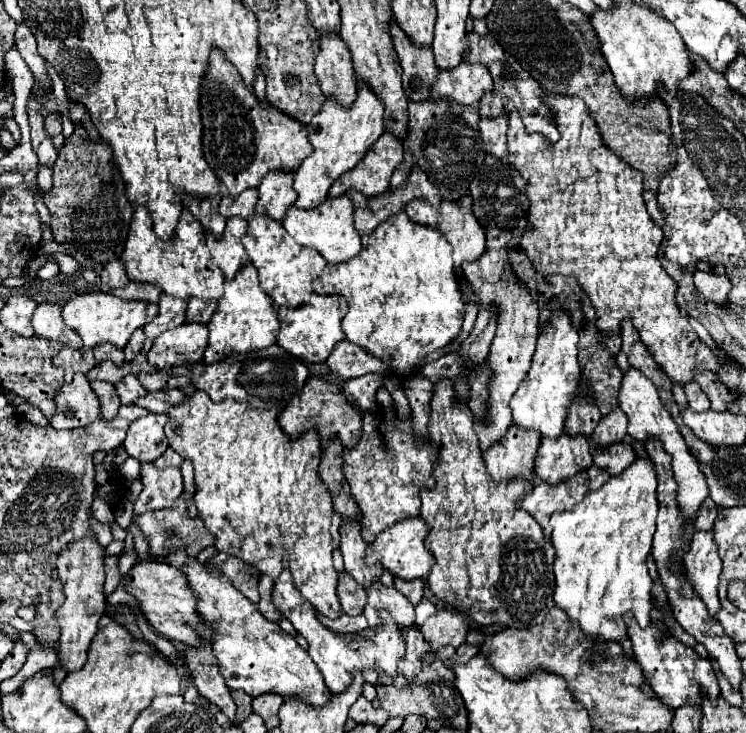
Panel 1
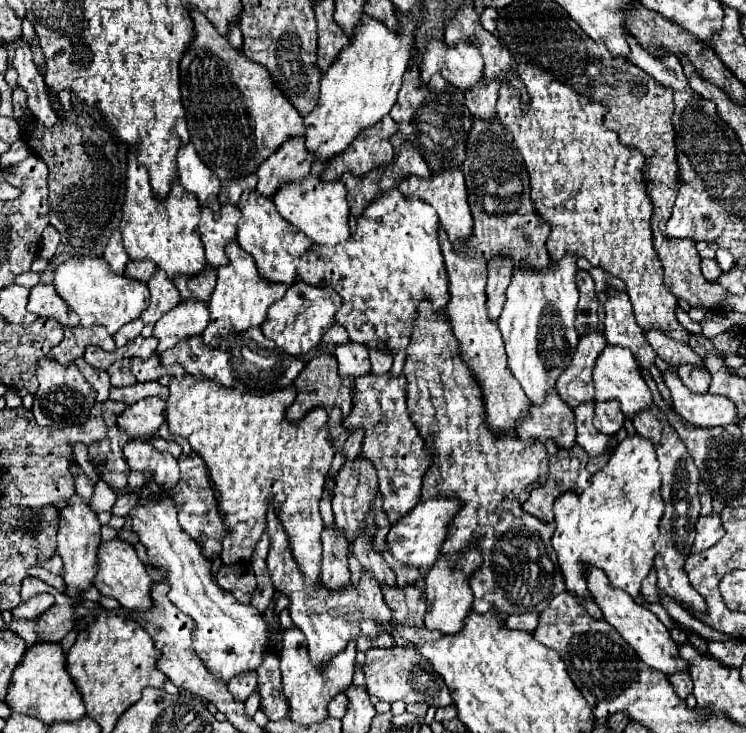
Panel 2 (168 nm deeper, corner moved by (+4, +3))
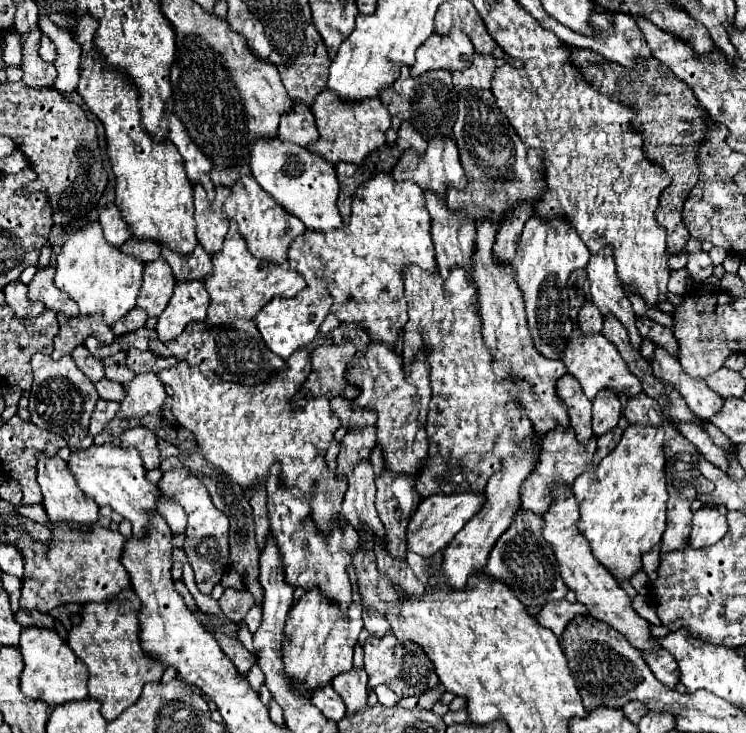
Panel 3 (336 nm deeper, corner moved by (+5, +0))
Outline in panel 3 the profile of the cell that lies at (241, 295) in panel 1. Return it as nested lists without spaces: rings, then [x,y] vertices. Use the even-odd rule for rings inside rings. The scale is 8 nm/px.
[[[235,223],[229,225],[223,247],[219,255],[211,257],[211,261],[213,261],[213,273],[205,279],[205,289],[211,297],[209,313],[205,319],[207,327],[229,325],[235,323],[237,319],[253,319],[275,295],[295,297],[305,287],[305,281],[295,271],[291,271],[287,263],[271,265],[263,263],[261,259],[255,259],[247,251],[247,245],[241,239]]]

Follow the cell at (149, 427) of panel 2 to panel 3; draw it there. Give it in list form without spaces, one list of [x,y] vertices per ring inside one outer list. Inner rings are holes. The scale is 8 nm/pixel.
[[[155,373],[135,375],[133,381],[125,383],[125,389],[127,397],[117,411],[119,419],[129,419],[131,415],[157,415],[167,399],[165,385]]]

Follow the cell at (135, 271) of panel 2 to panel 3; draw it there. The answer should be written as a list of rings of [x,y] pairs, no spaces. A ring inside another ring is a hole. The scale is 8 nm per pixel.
[[[129,239],[123,247],[121,253],[125,255],[133,255],[143,263],[151,263],[155,259],[159,259],[161,247],[157,247],[157,243],[137,243],[137,239]]]

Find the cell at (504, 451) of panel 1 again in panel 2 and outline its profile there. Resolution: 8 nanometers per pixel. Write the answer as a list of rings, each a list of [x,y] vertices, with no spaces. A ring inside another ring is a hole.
[[[438,232],[438,242],[442,248],[444,264],[448,270],[448,292],[450,302],[446,306],[446,316],[450,318],[452,330],[460,342],[462,358],[476,374],[482,384],[484,404],[486,404],[486,420],[494,432],[510,432],[516,428],[520,416],[528,414],[530,400],[522,392],[522,386],[510,376],[510,368],[506,362],[504,340],[494,322],[488,320],[486,312],[486,260],[470,260],[470,256],[458,256],[454,246],[450,244],[446,232]]]

